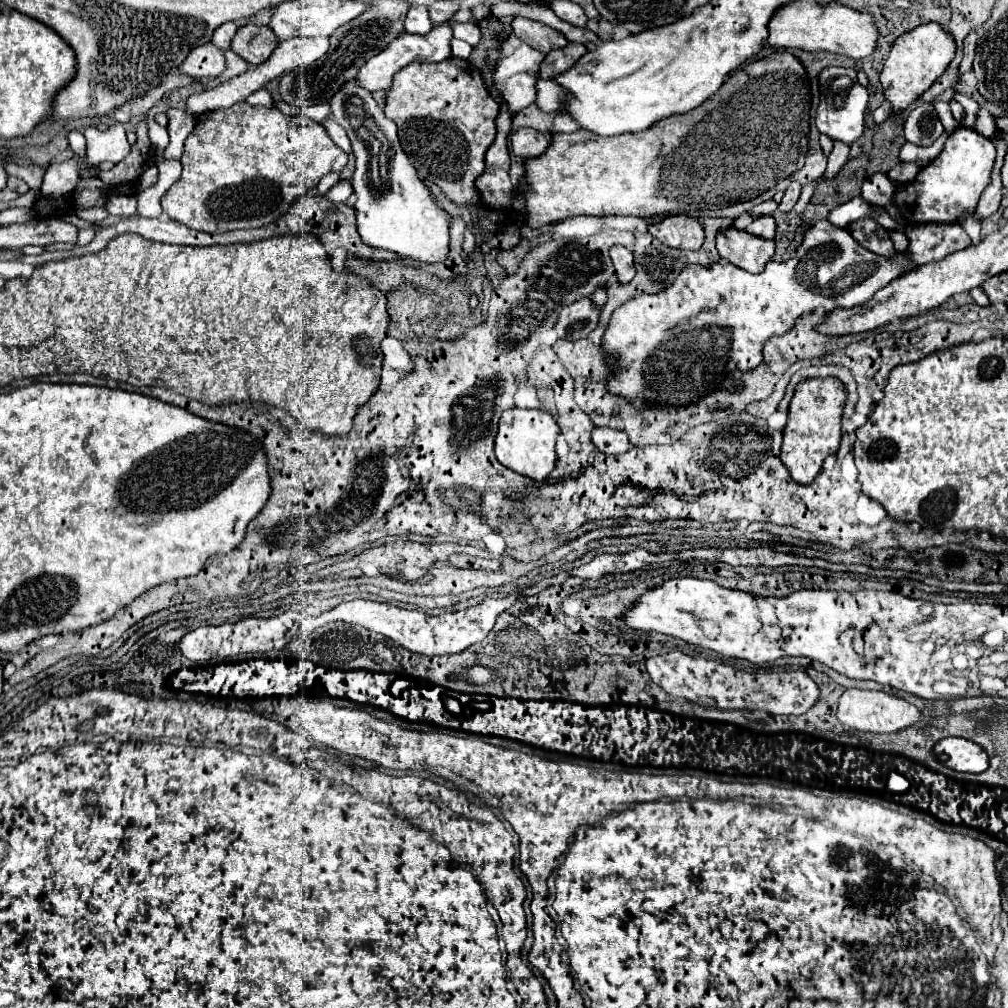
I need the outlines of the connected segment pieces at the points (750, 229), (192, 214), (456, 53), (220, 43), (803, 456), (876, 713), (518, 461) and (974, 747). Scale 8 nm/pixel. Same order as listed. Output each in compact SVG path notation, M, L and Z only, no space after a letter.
M765 215L765 217L753 219L747 225L747 233L757 235L757 237L763 237L763 239L773 239L775 237L775 221L773 221L773 217Z
M235 103L227 109L215 111L207 121L197 123L183 151L183 173L177 183L163 195L163 211L175 221L189 225L197 231L233 231L265 227L283 215L299 197L317 187L319 179L327 173L341 173L347 165L347 153L333 145L321 123L307 117L287 117L275 107Z
M451 39L451 55L457 59L467 59L471 53L471 47L459 39Z
M227 21L227 23L223 23L221 27L215 29L215 33L213 33L213 37L211 37L211 43L213 43L215 47L219 47L219 49L225 51L225 49L231 47L231 39L233 39L235 31L237 31L237 25L231 23L231 21Z
M809 379L809 381L801 381L801 385L797 385L795 395L789 405L789 419L783 429L783 443L781 443L781 455L779 455L795 483L809 485L815 479L815 475L821 471L825 457L837 453L839 441L841 441L841 423L839 421L841 421L841 413L843 413L843 403L845 403L845 391L841 389L841 381Z
M845 689L843 695L839 697L839 705L837 705L837 719L849 727L849 729L857 729L857 731L873 731L873 733L897 733L905 727L915 725L921 719L921 711L893 695L893 693L885 693L885 691L869 691L869 689Z
M509 409L499 419L499 431L495 439L495 455L507 469L531 477L535 481L547 479L555 469L555 441L559 437L559 425L551 413L543 409Z
M947 737L935 745L937 759L955 769L965 773L981 773L989 767L989 757L981 745L963 737Z

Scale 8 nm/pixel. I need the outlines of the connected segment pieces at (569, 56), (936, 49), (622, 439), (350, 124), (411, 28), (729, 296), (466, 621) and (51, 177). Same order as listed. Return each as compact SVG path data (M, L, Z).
M567 43L561 49L549 51L539 65L539 79L549 79L553 73L563 73L569 69L569 65L573 65L573 61L577 61L577 57L585 55L585 51L587 49L579 43Z
M939 23L919 25L913 31L897 37L891 45L889 59L885 61L885 67L881 71L885 99L889 99L893 109L901 111L907 105L911 105L917 97L921 97L935 83L935 79L939 79L945 73L945 69L955 57L955 49L955 39Z
M595 427L591 431L591 441L605 455L621 455L631 447L625 433L617 433L609 427Z
M349 81L331 99L333 119L347 131L353 141L353 153L357 157L357 169L351 185L357 197L355 215L361 241L369 247L389 249L401 259L413 259L423 263L441 263L449 253L449 223L445 211L437 205L433 193L419 179L409 157L403 153L397 125L385 117L367 89Z
M411 7L405 19L405 31L407 33L419 33L425 35L433 29L433 25L429 25L429 9L427 7Z
M821 219L821 221L815 221L813 225L809 225L809 229L803 233L803 241L801 245L795 249L795 255L785 261L785 263L775 263L775 261L769 261L765 265L765 269L759 273L759 275L753 275L753 273L747 273L731 263L725 263L725 261L719 261L719 263L713 263L713 265L699 265L699 263L691 263L687 267L683 267L679 271L679 275L675 277L675 281L663 289L661 293L653 293L653 295L639 295L639 297L633 297L629 299L627 303L623 303L621 307L615 309L615 313L611 315L611 321L609 321L609 327L603 335L603 341L601 341L601 351L605 355L605 361L609 367L613 367L613 371L609 373L607 377L607 383L605 387L609 389L609 393L613 395L621 395L623 399L631 401L631 405L635 409L647 409L651 405L673 405L673 407L685 407L685 405L691 405L703 397L709 395L709 385L721 377L721 375L727 375L729 371L733 369L739 369L739 371L751 371L755 369L761 361L763 361L763 345L767 339L775 337L775 335L783 335L787 331L793 329L795 321L803 315L803 313L813 313L817 309L823 309L823 313L831 313L833 309L839 309L839 307L855 307L855 305L863 305L865 301L869 301L879 289L883 289L889 281L893 281L895 277L901 277L929 261L939 261L941 257L947 257L949 253L955 253L955 251L961 251L965 247L971 245L971 239L969 235L965 233L965 229L955 223L955 225L907 225L907 239L909 239L909 255L903 255L903 253L897 253L897 257L901 257L901 261L885 261L885 257L877 255L877 253L869 253L865 247L861 247L851 235L847 229L841 229L841 227L835 227L833 223Z
M505 597L505 599L485 599L483 603L463 609L463 611L447 612L431 615L419 610L401 609L393 607L387 603L371 601L371 631L377 631L403 649L419 655L451 655L451 653L461 653L467 647L481 643L487 633L493 629L495 619L499 613L509 609L517 601L517 597Z
M69 159L69 161L61 161L61 163L53 163L49 165L45 179L43 179L43 187L41 187L41 195L63 195L75 189L75 185L79 183L77 177L77 159Z

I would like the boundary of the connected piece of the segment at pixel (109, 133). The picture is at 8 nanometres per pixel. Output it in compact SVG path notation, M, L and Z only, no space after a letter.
M113 125L107 131L101 131L101 135L93 135L93 127L87 127L85 139L87 139L87 161L93 165L99 165L101 161L119 163L131 151L123 125Z

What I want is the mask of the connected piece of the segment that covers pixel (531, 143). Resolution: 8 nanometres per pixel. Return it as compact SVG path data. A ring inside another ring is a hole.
M529 127L515 131L509 139L511 139L511 151L523 159L539 157L549 147L547 137L543 133L537 133L535 129L529 129Z

